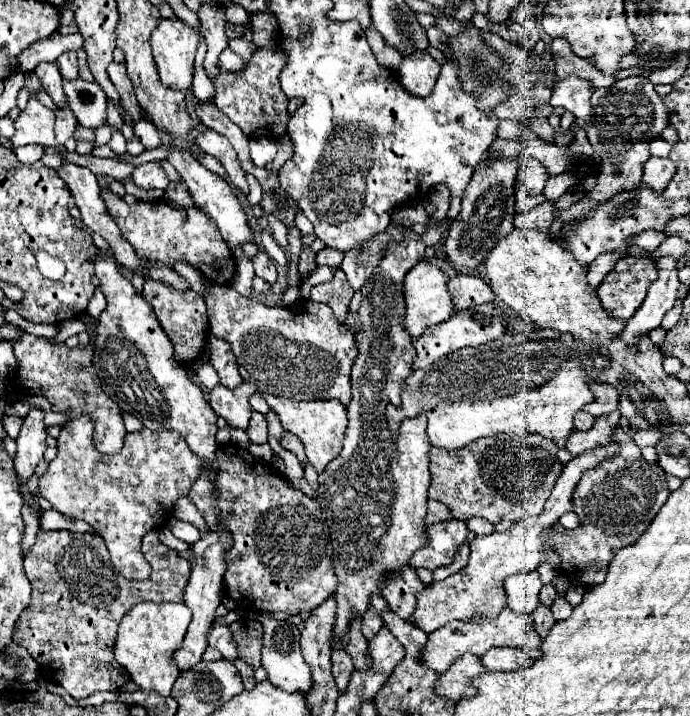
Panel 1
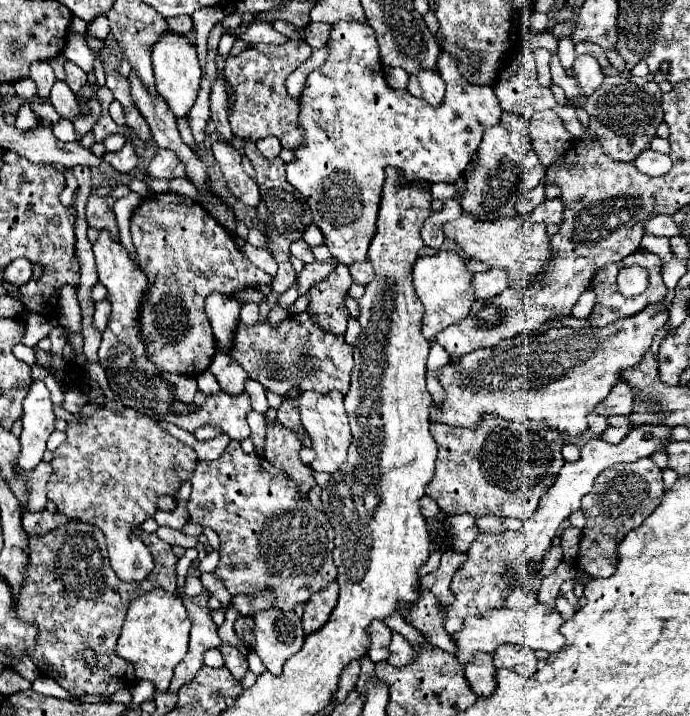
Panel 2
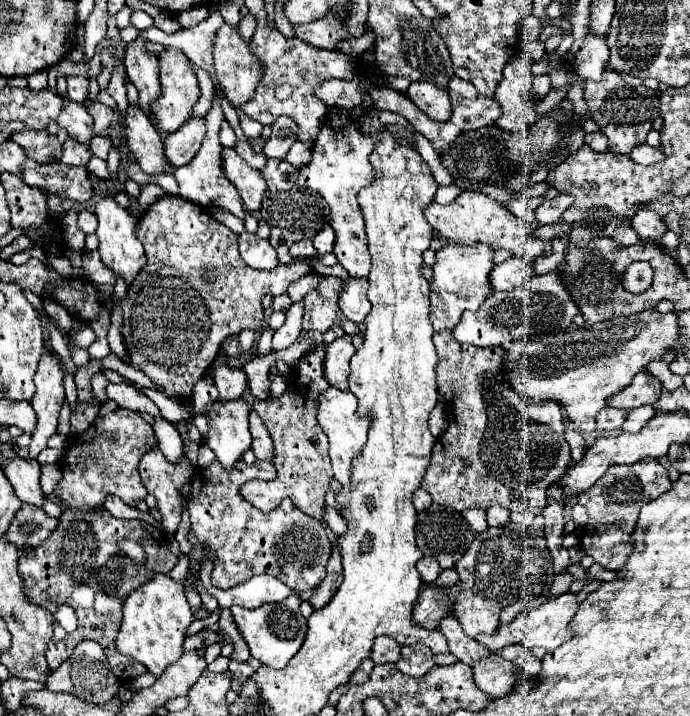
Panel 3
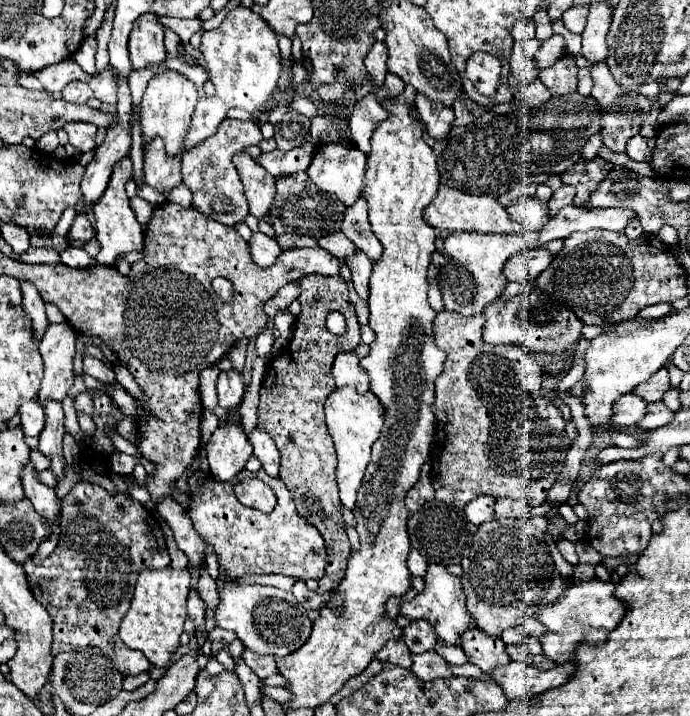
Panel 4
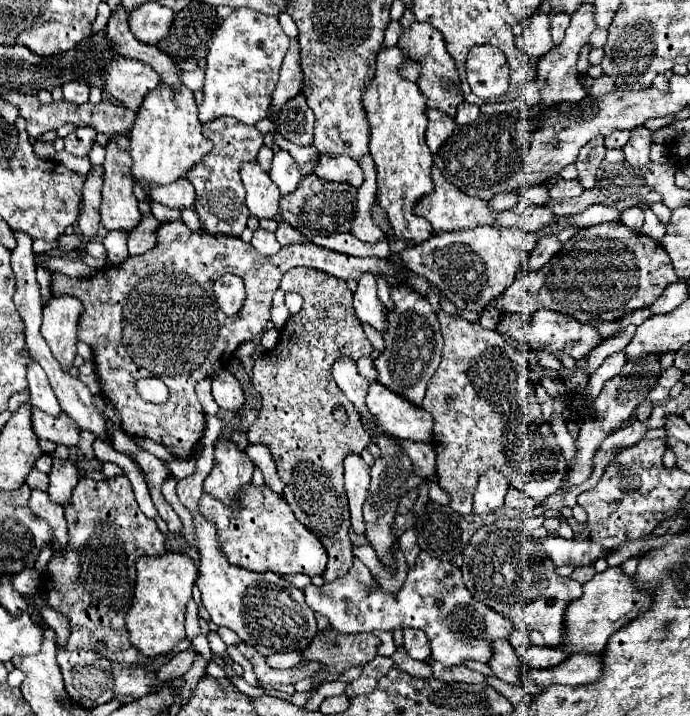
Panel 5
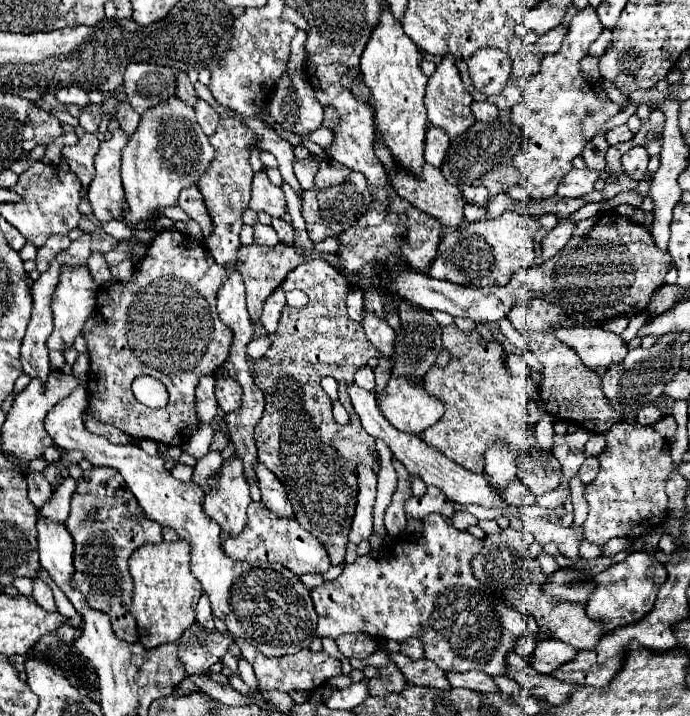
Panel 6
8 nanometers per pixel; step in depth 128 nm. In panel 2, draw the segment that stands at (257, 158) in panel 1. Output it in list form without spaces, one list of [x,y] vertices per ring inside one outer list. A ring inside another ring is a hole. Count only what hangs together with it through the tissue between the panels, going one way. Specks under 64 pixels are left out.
[[[264,138],[264,140],[258,140],[258,142],[256,142],[256,148],[260,150],[260,154],[262,154],[264,158],[272,160],[272,158],[276,158],[276,156],[280,154],[282,144],[280,144],[280,140],[276,140],[276,138]]]

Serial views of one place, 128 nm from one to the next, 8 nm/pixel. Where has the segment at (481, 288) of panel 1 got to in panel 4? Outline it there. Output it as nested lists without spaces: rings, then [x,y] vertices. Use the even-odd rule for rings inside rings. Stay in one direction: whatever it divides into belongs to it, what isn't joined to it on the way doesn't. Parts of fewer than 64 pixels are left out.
[[[540,248],[534,250],[526,250],[522,254],[512,256],[512,260],[508,260],[504,264],[504,276],[508,282],[516,282],[516,284],[530,284],[532,280],[536,280],[552,262],[552,254]]]

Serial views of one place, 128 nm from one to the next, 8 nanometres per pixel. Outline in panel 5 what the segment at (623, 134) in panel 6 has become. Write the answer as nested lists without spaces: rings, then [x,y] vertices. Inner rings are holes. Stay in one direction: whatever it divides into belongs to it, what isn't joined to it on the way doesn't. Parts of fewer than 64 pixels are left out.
[[[614,132],[610,138],[604,138],[606,148],[624,148],[628,138],[624,138],[628,132]]]

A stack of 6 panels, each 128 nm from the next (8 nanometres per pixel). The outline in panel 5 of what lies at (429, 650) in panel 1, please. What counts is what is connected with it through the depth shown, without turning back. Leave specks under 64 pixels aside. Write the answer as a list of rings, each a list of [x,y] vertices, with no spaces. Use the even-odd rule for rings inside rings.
[[[620,566],[608,568],[596,574],[590,582],[582,584],[582,596],[572,600],[564,612],[564,638],[556,650],[566,654],[578,652],[594,652],[600,654],[608,642],[608,638],[618,632],[622,626],[632,622],[640,612],[646,612],[652,604],[652,592],[638,590],[634,580],[622,572]]]

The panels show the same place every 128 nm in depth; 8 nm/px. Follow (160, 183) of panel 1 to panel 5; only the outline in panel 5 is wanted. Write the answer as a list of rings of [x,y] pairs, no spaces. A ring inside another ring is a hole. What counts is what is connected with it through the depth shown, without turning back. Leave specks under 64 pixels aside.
[[[236,8],[212,34],[206,54],[204,100],[198,106],[200,124],[220,116],[238,118],[244,124],[264,120],[272,102],[272,92],[278,84],[280,66],[286,56],[290,38],[278,24],[276,16]]]

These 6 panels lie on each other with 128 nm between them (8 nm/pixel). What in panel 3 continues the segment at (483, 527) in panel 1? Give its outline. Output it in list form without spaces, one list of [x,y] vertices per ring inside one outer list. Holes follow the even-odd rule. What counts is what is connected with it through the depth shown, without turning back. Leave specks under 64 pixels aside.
[[[492,506],[486,510],[488,526],[506,526],[510,522],[510,514],[502,506]]]

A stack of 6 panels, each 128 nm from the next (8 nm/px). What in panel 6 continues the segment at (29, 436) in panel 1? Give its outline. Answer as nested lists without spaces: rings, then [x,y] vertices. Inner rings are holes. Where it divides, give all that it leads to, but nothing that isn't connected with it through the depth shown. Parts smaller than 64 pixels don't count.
[[[80,266],[80,268],[62,268],[62,278],[60,284],[52,296],[52,316],[54,316],[54,330],[46,340],[46,348],[48,350],[58,350],[64,352],[66,348],[70,348],[74,344],[74,338],[80,334],[86,318],[90,318],[96,312],[96,292],[98,292],[98,284],[92,280],[88,266]]]

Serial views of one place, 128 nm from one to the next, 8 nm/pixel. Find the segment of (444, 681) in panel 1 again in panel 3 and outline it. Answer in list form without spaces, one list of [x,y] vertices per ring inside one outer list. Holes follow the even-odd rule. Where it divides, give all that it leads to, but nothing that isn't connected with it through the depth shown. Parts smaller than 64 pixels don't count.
[[[500,654],[486,656],[472,666],[476,686],[490,698],[500,698],[510,692],[518,682],[518,670],[508,664]]]

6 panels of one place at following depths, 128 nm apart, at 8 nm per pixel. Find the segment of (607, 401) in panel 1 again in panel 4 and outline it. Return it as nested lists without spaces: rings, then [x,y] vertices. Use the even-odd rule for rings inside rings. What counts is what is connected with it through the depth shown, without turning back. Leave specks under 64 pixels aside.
[[[660,368],[658,372],[654,372],[644,384],[634,388],[634,394],[640,396],[644,402],[658,402],[662,400],[664,392],[670,388],[670,380],[668,380],[668,370]]]

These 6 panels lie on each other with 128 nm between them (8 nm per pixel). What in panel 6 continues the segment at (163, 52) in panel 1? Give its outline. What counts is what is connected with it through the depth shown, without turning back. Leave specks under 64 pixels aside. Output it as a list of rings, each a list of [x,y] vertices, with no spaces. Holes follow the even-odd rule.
[[[170,98],[162,104],[148,108],[142,114],[136,132],[130,136],[128,146],[122,150],[122,182],[126,190],[126,200],[128,200],[126,224],[134,226],[142,220],[154,218],[158,216],[158,210],[162,206],[176,206],[176,196],[180,194],[180,190],[196,184],[196,180],[204,174],[204,170],[212,162],[212,156],[214,156],[214,148],[208,142],[208,136],[198,126],[192,106],[188,106],[180,98]]]

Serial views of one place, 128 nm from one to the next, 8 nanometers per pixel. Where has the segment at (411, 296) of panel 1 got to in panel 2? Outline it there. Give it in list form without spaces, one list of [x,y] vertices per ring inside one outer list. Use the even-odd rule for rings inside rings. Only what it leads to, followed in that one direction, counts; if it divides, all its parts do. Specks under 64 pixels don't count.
[[[438,252],[436,256],[418,258],[414,264],[414,288],[416,296],[424,304],[422,318],[422,334],[426,340],[432,340],[438,332],[456,324],[464,316],[468,316],[474,300],[472,300],[472,274],[466,270],[466,262],[462,256],[454,252]]]

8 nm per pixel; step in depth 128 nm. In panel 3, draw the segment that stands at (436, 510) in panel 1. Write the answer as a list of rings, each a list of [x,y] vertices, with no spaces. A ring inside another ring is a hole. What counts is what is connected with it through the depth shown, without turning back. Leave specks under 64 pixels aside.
[[[420,488],[416,494],[414,494],[414,508],[418,510],[418,512],[422,512],[422,510],[426,510],[426,508],[430,508],[432,506],[432,498],[428,496],[428,492],[424,490],[424,488]]]

